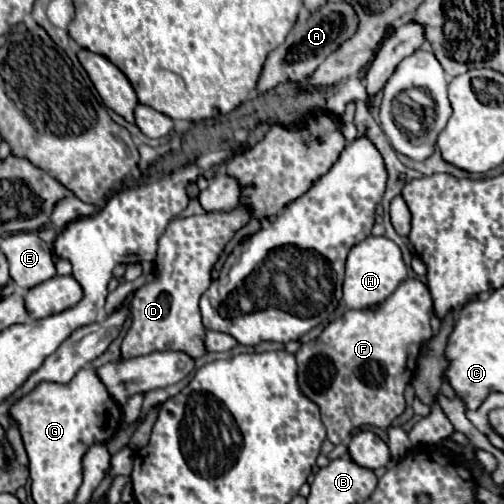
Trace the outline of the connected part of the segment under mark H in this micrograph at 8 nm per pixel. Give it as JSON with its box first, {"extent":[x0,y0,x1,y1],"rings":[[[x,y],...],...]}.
{"extent":[343,236,407,310],"rings":[[[367,236],[349,250],[345,264],[345,284],[343,284],[343,302],[347,308],[361,310],[383,302],[393,290],[407,278],[407,266],[403,262],[399,246],[387,236]]]}

